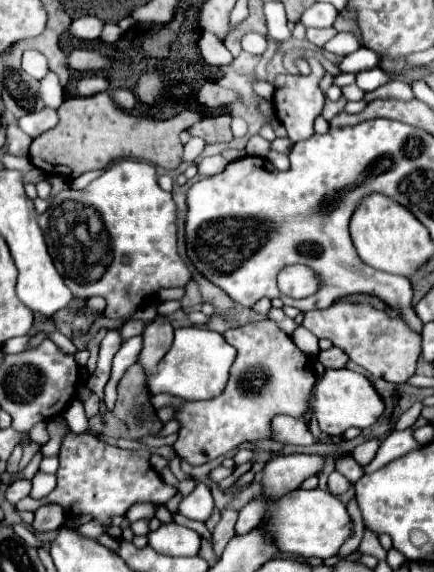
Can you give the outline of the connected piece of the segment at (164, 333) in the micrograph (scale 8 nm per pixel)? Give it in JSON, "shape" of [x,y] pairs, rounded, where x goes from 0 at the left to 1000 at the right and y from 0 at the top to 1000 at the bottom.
{"shape":[[[357,558],[329,579],[329,610],[320,617],[316,635],[329,642],[334,659],[348,659],[362,645],[371,624],[389,614],[399,596],[399,572],[385,558]]]}

